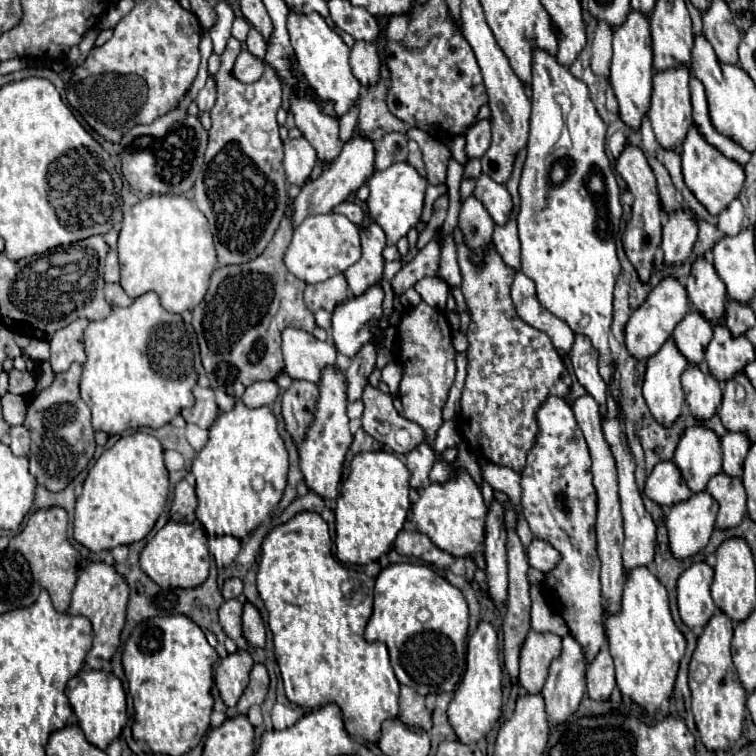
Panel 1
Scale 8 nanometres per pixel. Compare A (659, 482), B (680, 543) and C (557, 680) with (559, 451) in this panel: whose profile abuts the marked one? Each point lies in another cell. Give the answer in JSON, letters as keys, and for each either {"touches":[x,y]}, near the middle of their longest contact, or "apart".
{"A":"apart","B":"apart","C":{"touches":[581,646]}}

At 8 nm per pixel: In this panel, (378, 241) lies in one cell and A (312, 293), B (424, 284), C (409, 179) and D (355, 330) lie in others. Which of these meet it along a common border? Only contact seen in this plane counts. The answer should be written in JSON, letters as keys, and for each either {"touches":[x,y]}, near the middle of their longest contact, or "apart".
{"A":{"touches":[347,283]},"B":"apart","C":{"touches":[383,231]},"D":{"touches":[364,290]}}

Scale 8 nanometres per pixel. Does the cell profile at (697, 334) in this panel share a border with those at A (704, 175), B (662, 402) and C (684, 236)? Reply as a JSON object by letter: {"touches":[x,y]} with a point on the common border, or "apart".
{"A":"apart","B":{"touches":[679,351]},"C":"apart"}

